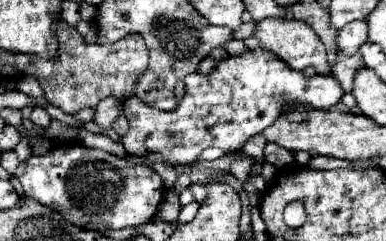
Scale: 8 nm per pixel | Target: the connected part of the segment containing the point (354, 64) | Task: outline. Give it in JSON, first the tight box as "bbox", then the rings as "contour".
{"bbox":[334,51,362,93],"contour":[[[336,51],[336,61],[334,61],[334,77],[342,83],[344,91],[350,93],[352,91],[352,79],[354,79],[354,69],[360,69],[362,65],[362,57],[360,53],[348,57],[342,51]]]}

